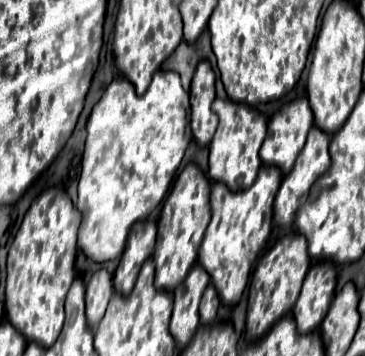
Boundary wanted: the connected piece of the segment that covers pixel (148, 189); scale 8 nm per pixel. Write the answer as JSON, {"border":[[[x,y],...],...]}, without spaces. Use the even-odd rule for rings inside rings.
{"border":[[[158,71],[148,91],[138,97],[132,83],[126,79],[114,79],[102,99],[94,105],[88,119],[86,149],[82,157],[82,173],[78,183],[78,209],[84,215],[78,245],[86,257],[96,263],[106,263],[122,255],[130,227],[136,221],[144,221],[164,199],[174,179],[176,169],[182,163],[188,147],[186,139],[186,111],[182,103],[188,103],[188,93],[180,85],[180,75],[174,71]]]}

